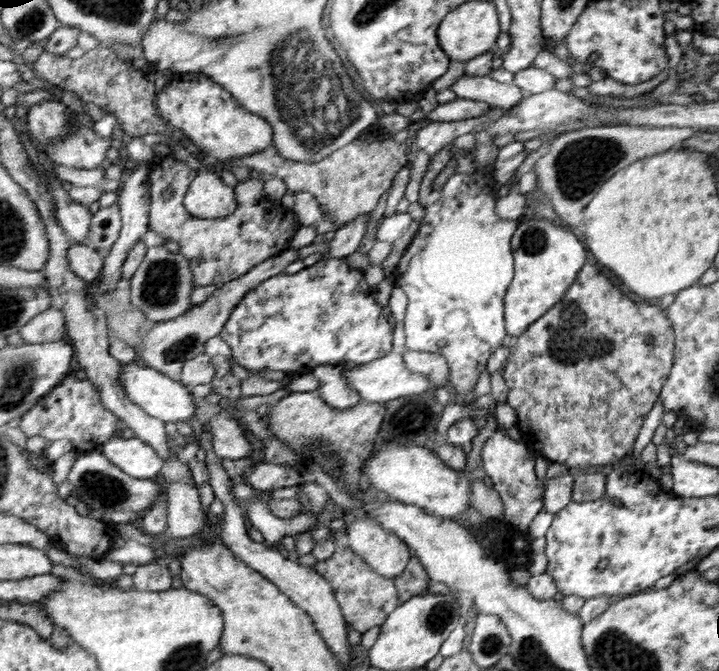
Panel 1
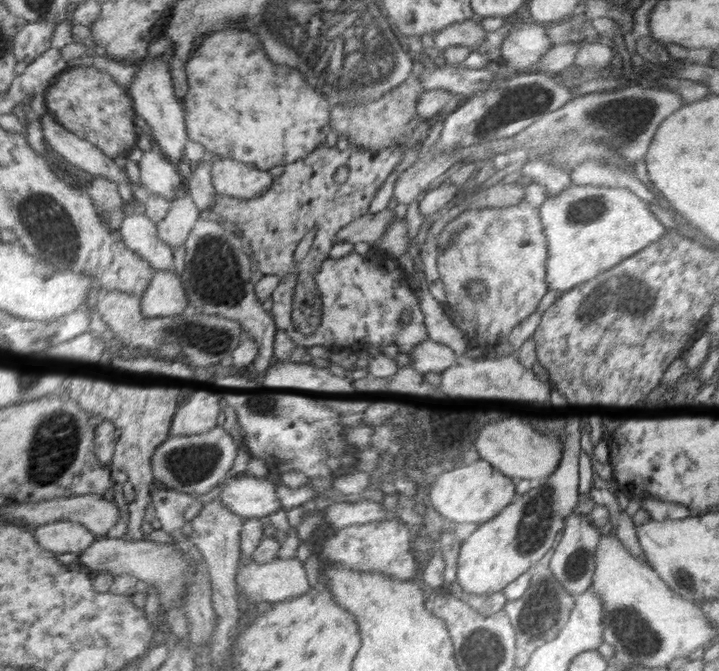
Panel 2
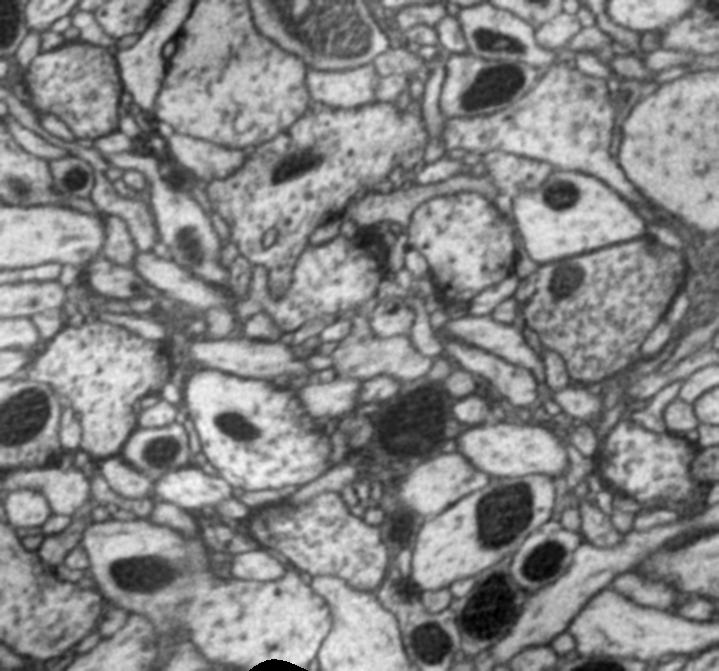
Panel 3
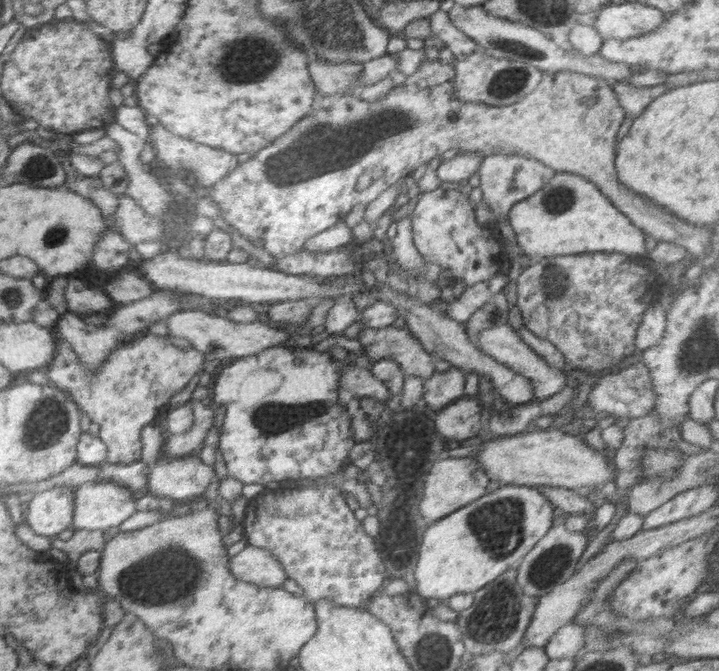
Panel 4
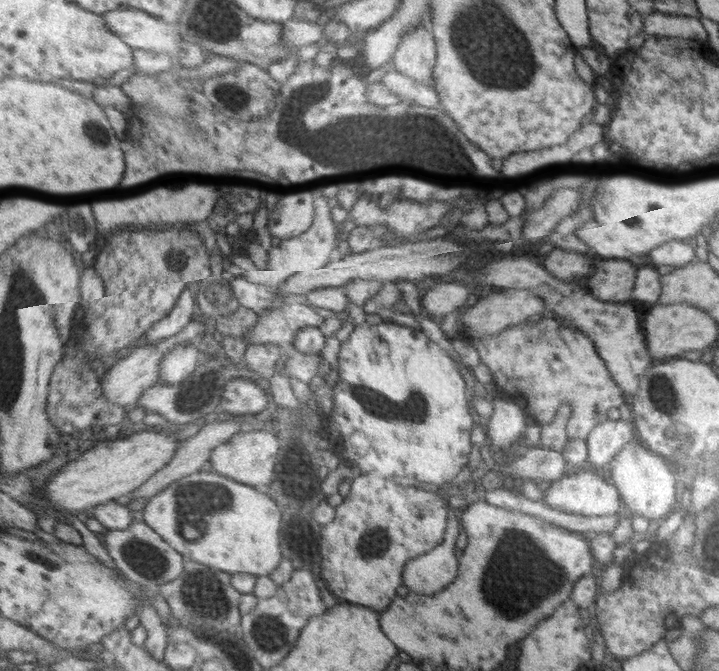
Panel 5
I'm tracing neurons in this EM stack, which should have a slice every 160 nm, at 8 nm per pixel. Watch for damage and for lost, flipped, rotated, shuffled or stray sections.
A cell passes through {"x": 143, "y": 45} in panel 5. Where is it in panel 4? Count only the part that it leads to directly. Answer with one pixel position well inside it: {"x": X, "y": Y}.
{"x": 623, "y": 21}

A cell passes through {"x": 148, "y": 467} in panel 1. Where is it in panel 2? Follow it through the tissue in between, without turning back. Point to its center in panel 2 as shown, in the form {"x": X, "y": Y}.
{"x": 200, "y": 412}

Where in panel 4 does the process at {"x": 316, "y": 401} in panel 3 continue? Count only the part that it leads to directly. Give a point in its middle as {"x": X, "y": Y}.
{"x": 356, "y": 380}

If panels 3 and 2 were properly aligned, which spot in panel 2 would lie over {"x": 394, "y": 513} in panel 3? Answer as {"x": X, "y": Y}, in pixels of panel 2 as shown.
{"x": 441, "y": 515}

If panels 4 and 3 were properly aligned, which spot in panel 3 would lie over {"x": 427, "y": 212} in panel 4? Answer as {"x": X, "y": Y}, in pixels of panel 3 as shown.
{"x": 422, "y": 216}

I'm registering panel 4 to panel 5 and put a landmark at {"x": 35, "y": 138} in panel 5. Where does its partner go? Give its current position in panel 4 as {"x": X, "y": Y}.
{"x": 707, "y": 132}

